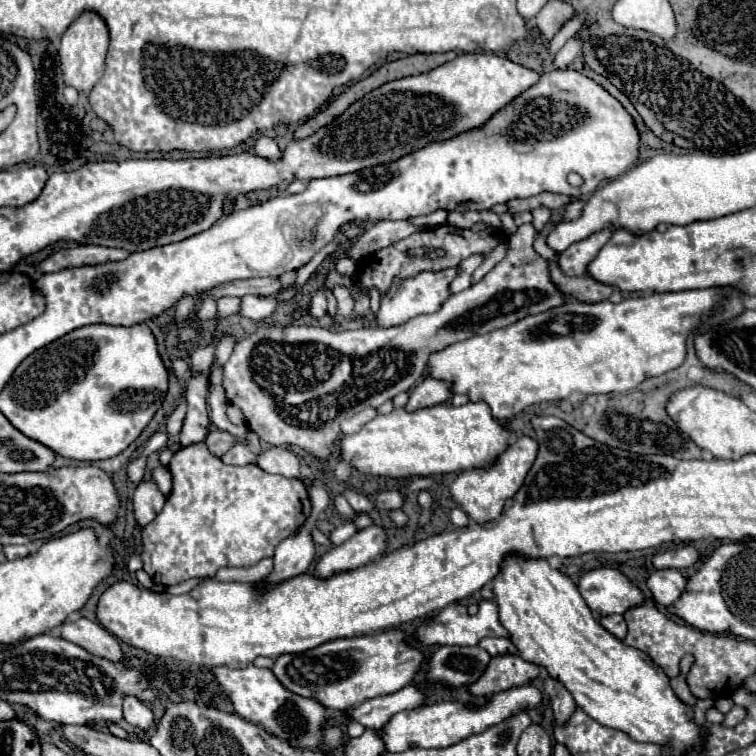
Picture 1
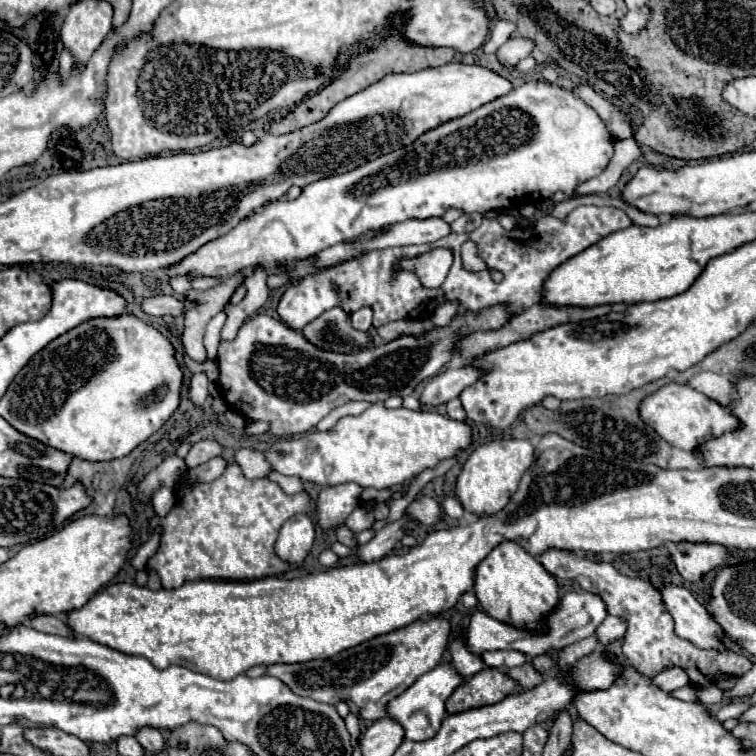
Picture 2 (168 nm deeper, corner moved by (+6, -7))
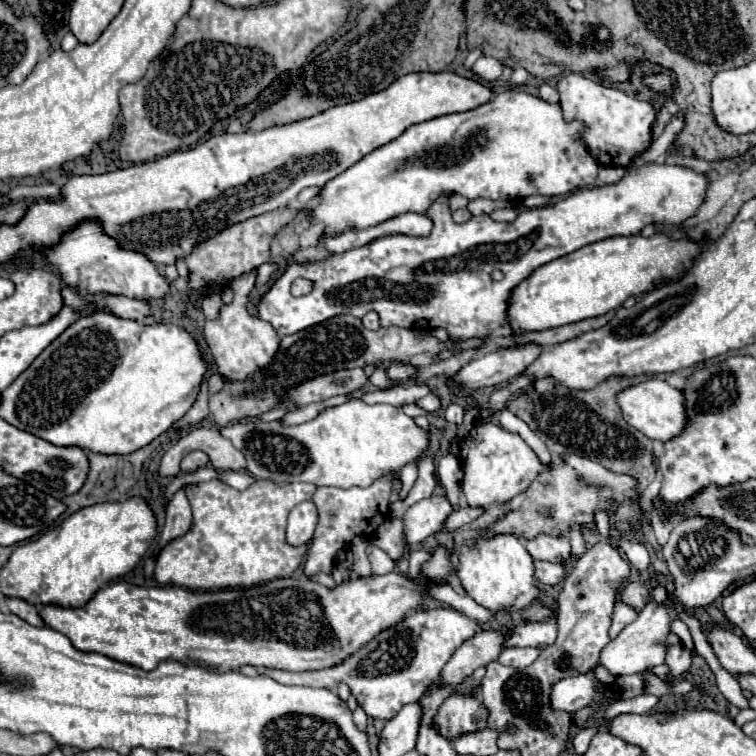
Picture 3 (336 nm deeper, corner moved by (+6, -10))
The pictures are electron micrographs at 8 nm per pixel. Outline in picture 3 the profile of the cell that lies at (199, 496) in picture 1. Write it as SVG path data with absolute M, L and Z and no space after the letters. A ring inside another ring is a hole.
M220 480L188 486L186 496L194 514L192 528L184 536L172 540L162 548L156 560L154 580L158 584L174 584L188 590L224 590L236 586L256 586L262 582L272 582L274 578L292 576L294 570L300 566L302 556L306 554L306 546L290 546L286 542L286 518L290 506L310 500L314 490L316 486L310 486L306 482L278 486L270 480L256 480L246 490L234 490Z

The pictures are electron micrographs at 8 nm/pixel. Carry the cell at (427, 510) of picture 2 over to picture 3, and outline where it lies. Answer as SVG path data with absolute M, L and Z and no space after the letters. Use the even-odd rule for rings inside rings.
M462 504L460 506L460 510L456 510L456 512L452 512L450 514L450 518L446 520L446 524L444 524L444 530L456 530L456 528L462 528L462 526L466 526L466 524L470 524L470 522L474 522L478 516L482 516L486 512L486 508L472 508L472 506L466 506L466 504Z

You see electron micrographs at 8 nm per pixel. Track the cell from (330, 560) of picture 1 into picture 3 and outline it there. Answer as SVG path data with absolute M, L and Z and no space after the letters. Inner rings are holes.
M430 496L410 506L404 516L406 540L410 544L420 544L428 536L440 532L450 514L452 514L452 504L446 496Z

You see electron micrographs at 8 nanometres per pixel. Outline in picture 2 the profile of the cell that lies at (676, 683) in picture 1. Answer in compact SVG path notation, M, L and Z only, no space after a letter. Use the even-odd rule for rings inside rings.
M680 667L666 669L660 675L656 675L652 681L654 681L654 685L658 685L662 691L668 691L668 693L672 693L672 691L676 691L676 689L680 689L680 687L690 683L688 675Z

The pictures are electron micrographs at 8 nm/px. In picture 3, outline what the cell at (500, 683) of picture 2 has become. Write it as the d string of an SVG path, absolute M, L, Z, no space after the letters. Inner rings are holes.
M458 692L444 700L436 710L432 722L434 728L448 740L458 738L458 734L470 734L474 730L486 728L488 710L470 692Z

